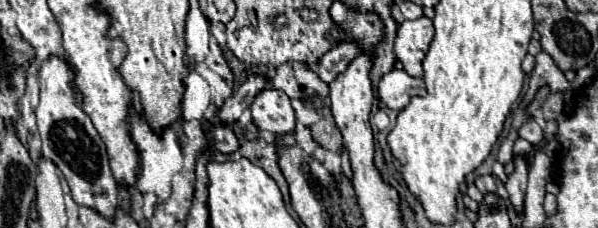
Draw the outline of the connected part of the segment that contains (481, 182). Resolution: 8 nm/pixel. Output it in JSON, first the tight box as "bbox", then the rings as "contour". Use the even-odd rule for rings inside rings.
{"bbox":[475,176,495,194],"contour":[[[479,176],[475,180],[475,186],[479,188],[481,194],[493,194],[495,192],[495,180],[493,180],[493,176]]]}

